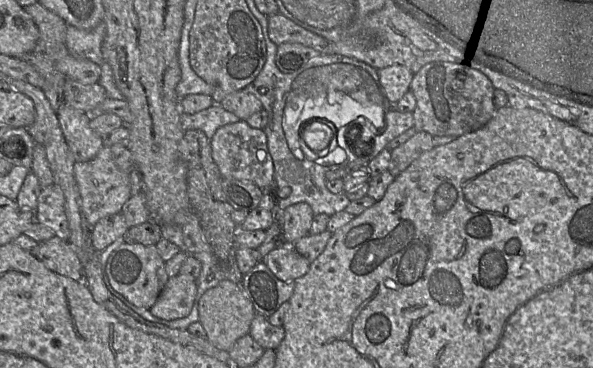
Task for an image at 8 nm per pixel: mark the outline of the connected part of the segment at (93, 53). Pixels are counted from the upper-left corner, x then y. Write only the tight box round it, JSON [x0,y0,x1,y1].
[65,22,106,66]

